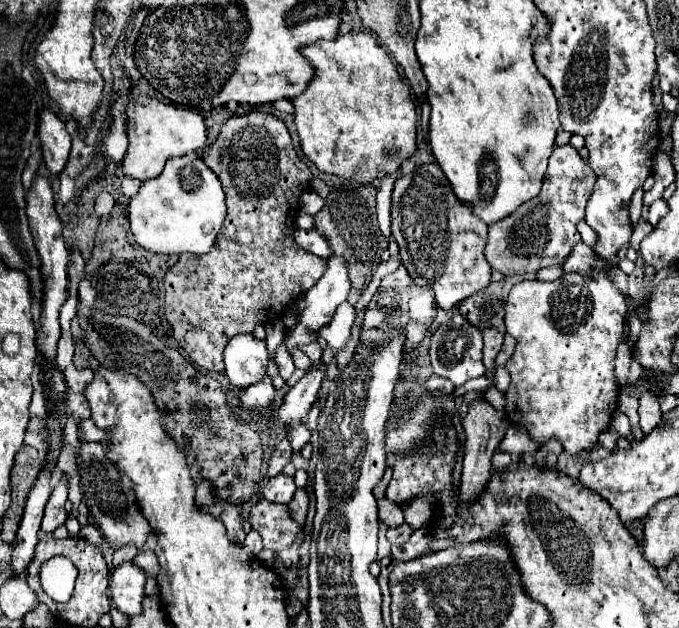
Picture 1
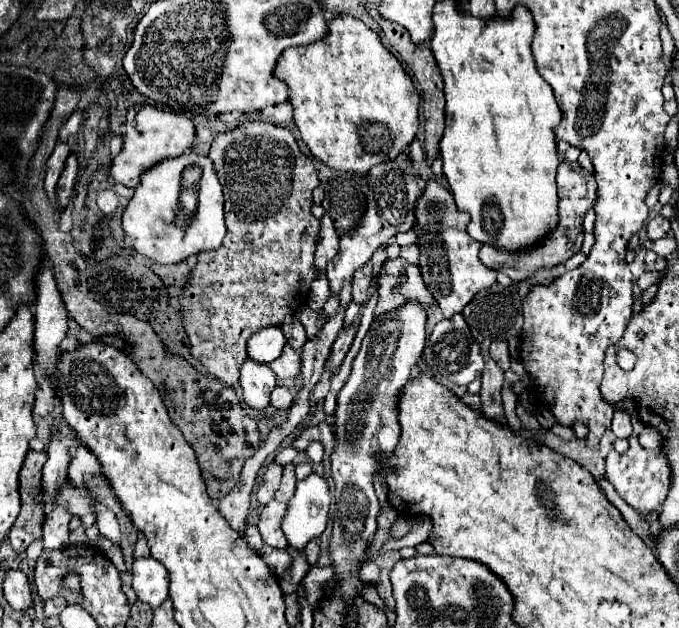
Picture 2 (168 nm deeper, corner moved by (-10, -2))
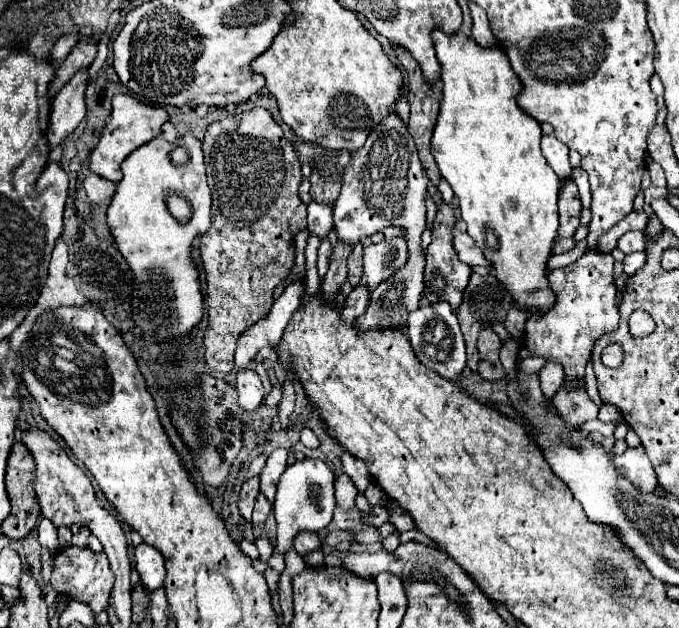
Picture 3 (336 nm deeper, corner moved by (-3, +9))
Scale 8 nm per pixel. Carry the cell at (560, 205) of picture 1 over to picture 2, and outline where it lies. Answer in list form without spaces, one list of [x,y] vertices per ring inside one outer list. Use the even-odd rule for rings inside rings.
[[[562,161],[558,165],[558,199],[560,199],[558,201],[558,227],[554,231],[550,231],[542,243],[538,243],[530,249],[524,249],[524,251],[516,251],[516,253],[498,249],[494,245],[482,245],[480,261],[486,263],[486,267],[490,267],[490,269],[506,273],[512,281],[526,281],[542,269],[568,261],[582,247],[582,241],[584,241],[582,221],[584,221],[586,211],[592,209],[596,203],[596,189],[598,189],[598,183],[596,183],[594,173],[582,169],[578,165],[578,161],[574,161],[574,163]]]

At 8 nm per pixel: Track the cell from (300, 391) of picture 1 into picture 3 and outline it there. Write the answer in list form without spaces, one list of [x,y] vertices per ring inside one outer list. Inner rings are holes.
[[[363,284],[353,288],[353,292],[347,296],[347,300],[343,304],[343,318],[345,318],[345,322],[355,322],[365,312],[365,308],[369,304],[369,294],[371,294],[369,288],[363,286]]]

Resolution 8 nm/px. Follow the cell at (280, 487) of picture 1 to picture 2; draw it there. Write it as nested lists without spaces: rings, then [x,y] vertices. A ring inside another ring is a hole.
[[[290,463],[290,465],[284,467],[282,483],[280,483],[274,499],[276,499],[276,501],[282,501],[282,503],[288,503],[288,501],[292,499],[294,491],[296,491],[296,477],[294,477],[294,465]]]

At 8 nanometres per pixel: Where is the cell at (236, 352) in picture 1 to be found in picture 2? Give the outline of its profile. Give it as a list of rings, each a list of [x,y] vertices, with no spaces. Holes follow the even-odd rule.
[[[246,357],[240,369],[240,385],[244,391],[244,401],[254,409],[266,409],[270,403],[270,393],[276,387],[276,375],[268,363],[258,363]]]

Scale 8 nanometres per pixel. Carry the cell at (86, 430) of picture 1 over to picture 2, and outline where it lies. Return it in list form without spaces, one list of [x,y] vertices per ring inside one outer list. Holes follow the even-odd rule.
[[[60,505],[54,509],[52,515],[44,521],[44,549],[60,549],[68,545],[68,523],[70,523],[70,513],[66,505]]]

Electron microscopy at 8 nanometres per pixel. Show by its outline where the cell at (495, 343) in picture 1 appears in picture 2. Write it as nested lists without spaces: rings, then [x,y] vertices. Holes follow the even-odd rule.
[[[492,341],[490,357],[500,365],[502,371],[510,369],[510,355],[508,355],[508,343],[506,341]]]

